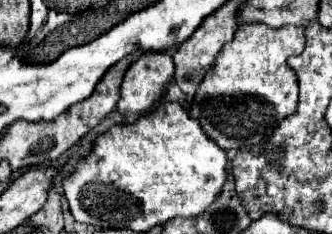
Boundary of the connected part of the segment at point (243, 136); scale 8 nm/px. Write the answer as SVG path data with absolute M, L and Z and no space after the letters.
M240 24L234 40L220 52L214 70L210 70L200 82L188 114L198 118L208 136L222 144L224 150L238 150L244 144L260 142L278 126L278 120L284 120L286 114L298 108L298 76L288 66L288 58L292 54L302 54L304 46L306 38L302 26L282 26L274 30L264 24Z

